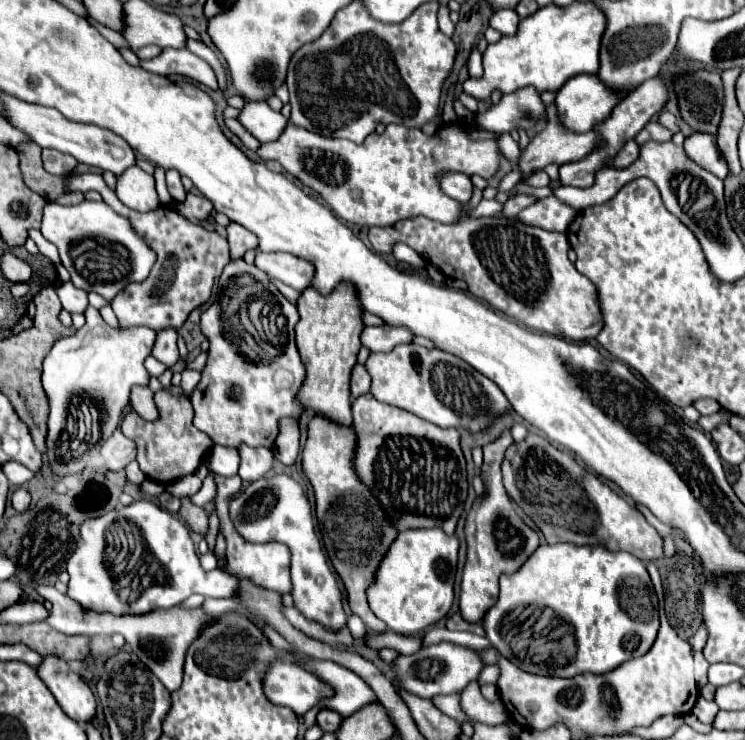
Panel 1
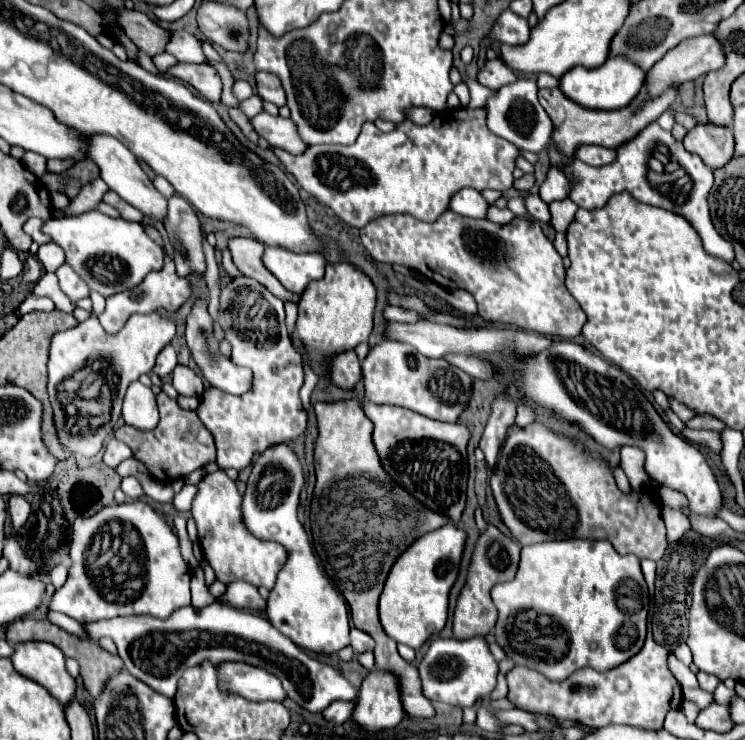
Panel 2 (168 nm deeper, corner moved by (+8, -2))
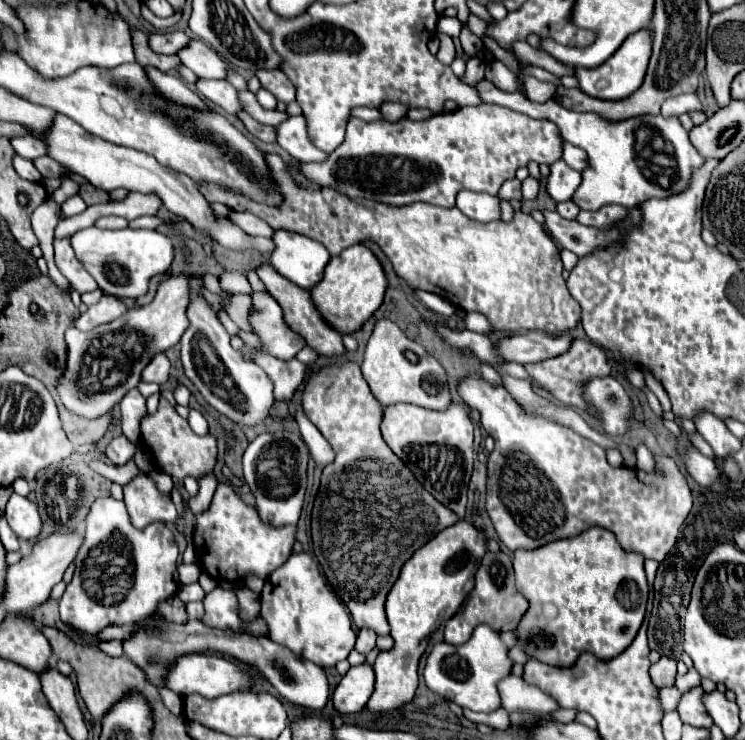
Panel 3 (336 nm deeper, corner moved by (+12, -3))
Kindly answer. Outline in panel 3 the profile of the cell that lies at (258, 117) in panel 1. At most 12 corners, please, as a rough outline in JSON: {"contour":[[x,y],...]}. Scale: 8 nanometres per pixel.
{"contour":[[306,119],[278,125],[278,145],[302,163],[322,163],[328,153],[310,141]]}

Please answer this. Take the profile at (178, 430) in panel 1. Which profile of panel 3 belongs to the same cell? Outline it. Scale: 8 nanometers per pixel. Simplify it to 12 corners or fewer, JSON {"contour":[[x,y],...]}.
{"contour":[[164,397],[142,419],[160,471],[182,481],[214,469],[216,439],[196,435]]}

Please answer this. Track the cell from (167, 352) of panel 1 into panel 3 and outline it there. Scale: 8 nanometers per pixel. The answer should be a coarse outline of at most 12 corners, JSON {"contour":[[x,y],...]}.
{"contour":[[158,353],[142,371],[142,381],[162,385],[170,377],[170,361]]}

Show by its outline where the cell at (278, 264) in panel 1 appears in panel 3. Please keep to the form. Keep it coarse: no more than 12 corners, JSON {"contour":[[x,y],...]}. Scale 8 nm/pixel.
{"contour":[[278,229],[270,263],[302,289],[322,279],[320,241]]}

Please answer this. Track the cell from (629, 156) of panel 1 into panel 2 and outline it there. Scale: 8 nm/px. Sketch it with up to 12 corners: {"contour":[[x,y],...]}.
{"contour":[[582,146],[576,158],[590,166],[616,160],[616,150],[604,146]]}

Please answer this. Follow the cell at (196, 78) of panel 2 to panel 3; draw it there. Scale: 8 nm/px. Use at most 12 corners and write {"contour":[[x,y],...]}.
{"contour":[[198,79],[196,91],[236,115],[238,91],[228,81]]}

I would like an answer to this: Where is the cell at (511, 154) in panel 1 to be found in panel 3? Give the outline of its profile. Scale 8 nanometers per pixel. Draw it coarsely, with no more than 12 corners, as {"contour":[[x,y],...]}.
{"contour":[[534,177],[522,181],[522,199],[534,201],[540,189]]}

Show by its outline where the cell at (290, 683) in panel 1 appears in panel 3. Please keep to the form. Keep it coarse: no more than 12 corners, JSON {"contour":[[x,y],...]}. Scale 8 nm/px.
{"contour":[[180,655],[164,685],[206,699],[250,687],[250,673],[224,657]]}

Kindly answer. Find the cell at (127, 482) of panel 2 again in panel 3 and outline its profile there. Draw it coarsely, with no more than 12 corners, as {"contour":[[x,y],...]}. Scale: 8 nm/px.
{"contour":[[146,473],[124,485],[136,529],[178,517],[172,497]]}

